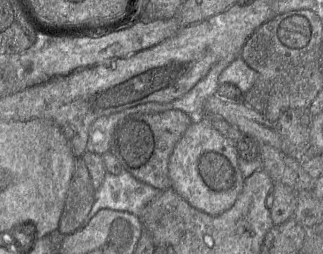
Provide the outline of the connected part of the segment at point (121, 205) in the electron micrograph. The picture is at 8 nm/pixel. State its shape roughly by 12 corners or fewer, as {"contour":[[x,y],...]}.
{"contour":[[123,168],[106,172],[81,228],[101,209],[139,218],[159,192]]}

